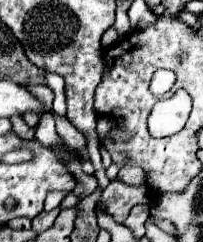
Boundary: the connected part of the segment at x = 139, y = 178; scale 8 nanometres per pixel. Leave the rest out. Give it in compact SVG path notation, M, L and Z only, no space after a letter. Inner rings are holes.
M124 166L118 174L118 178L128 186L140 186L144 182L144 170L138 166Z

